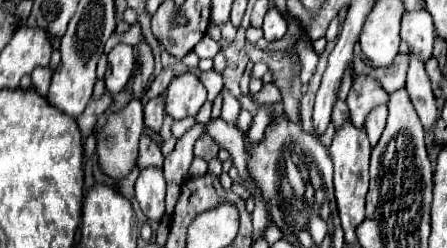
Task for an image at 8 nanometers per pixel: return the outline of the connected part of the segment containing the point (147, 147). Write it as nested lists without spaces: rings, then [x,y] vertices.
[[[141,136],[139,142],[139,170],[143,168],[161,168],[163,166],[163,154],[159,144],[151,136]]]

